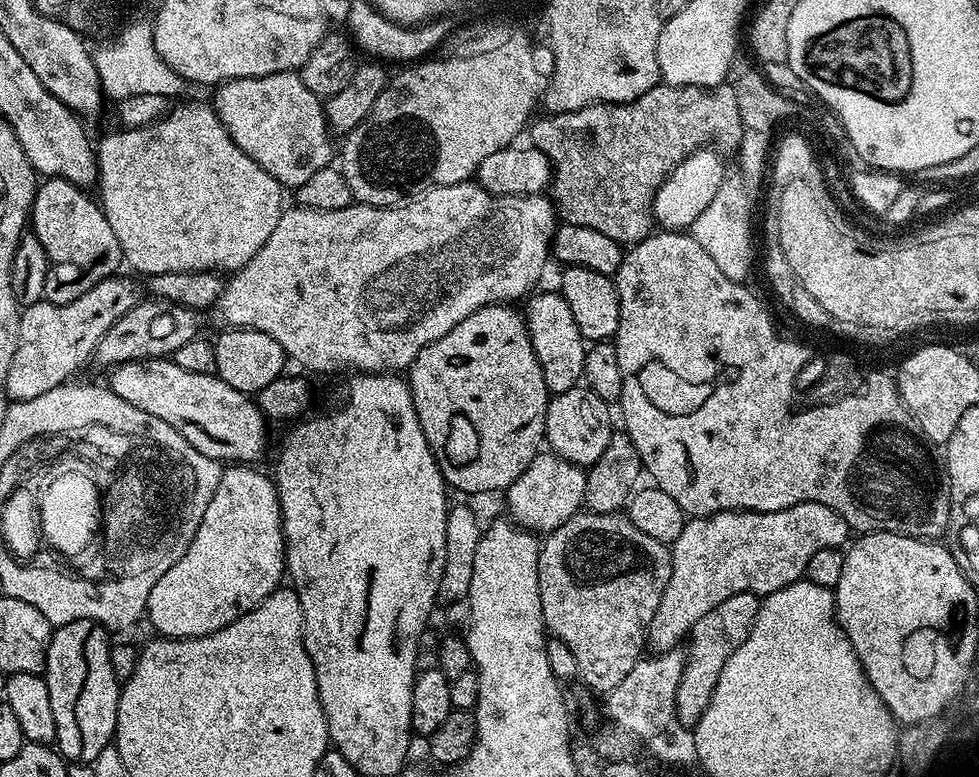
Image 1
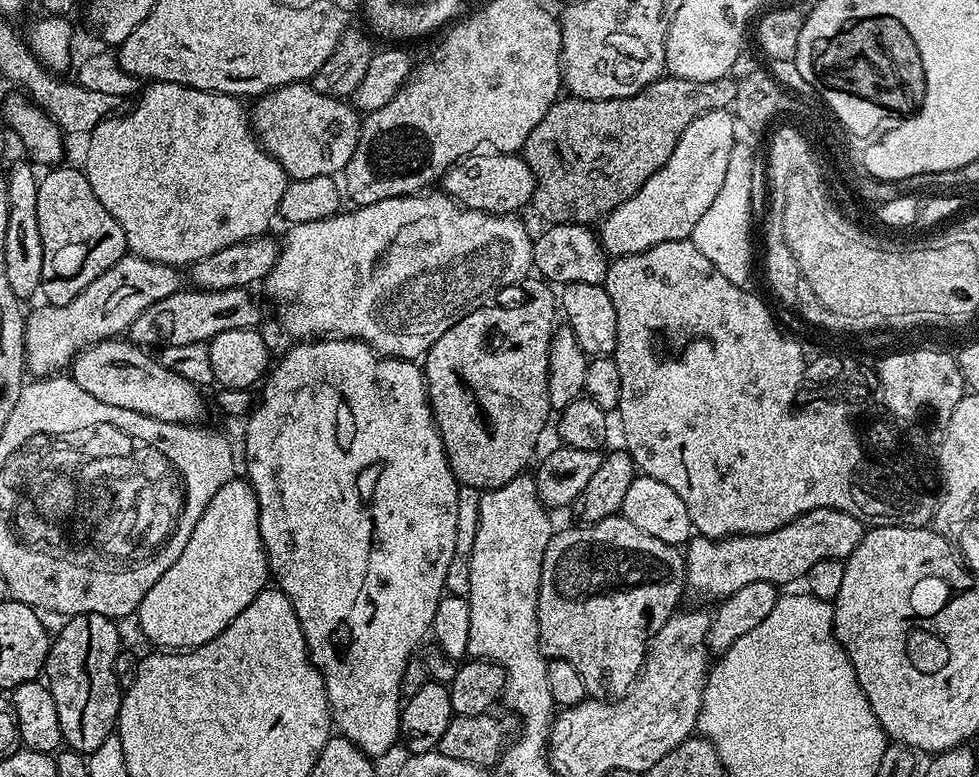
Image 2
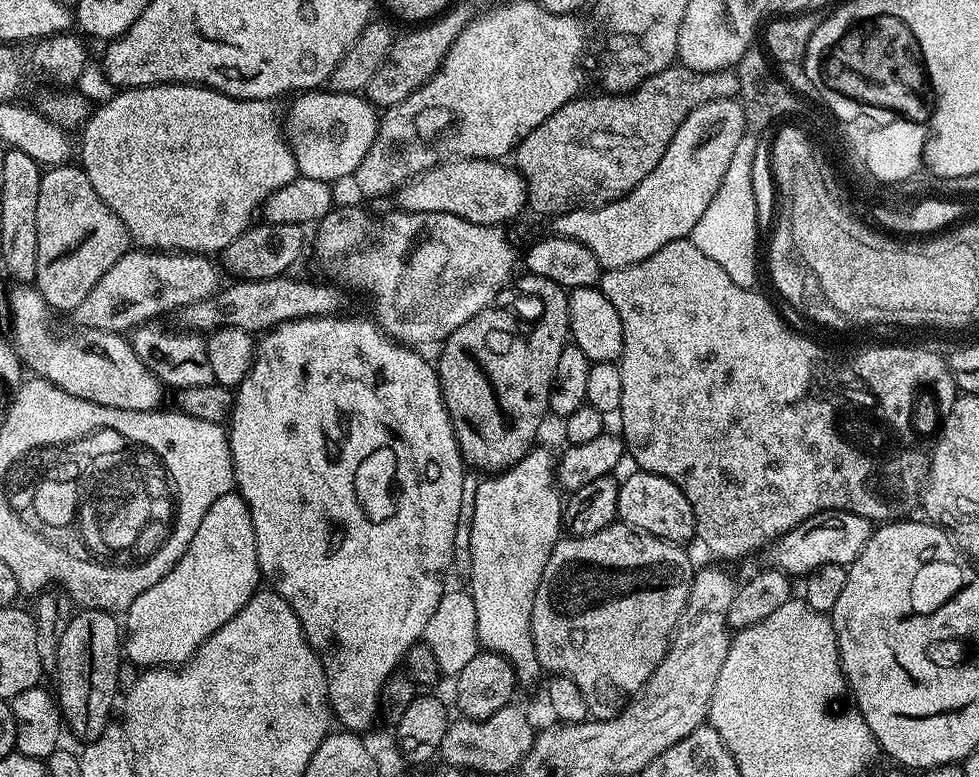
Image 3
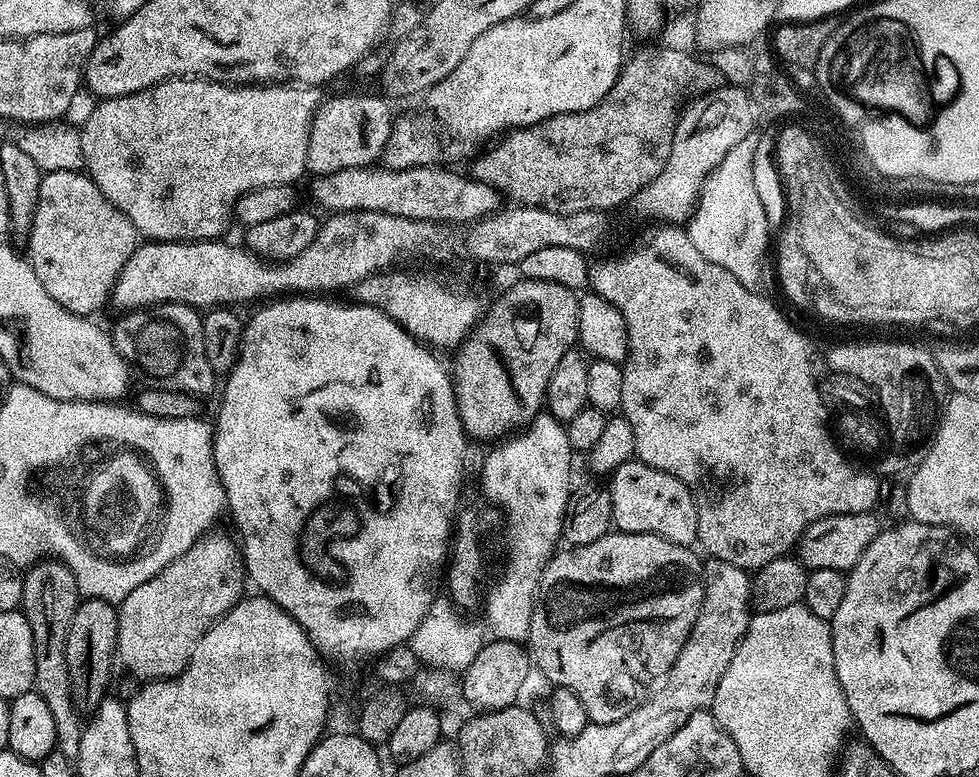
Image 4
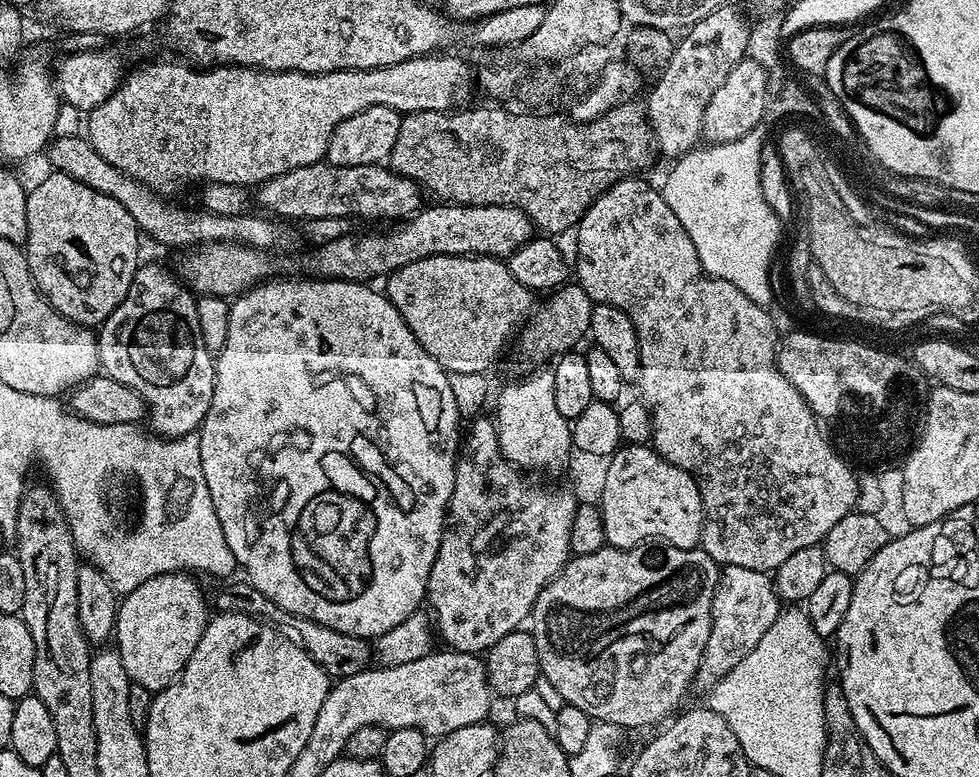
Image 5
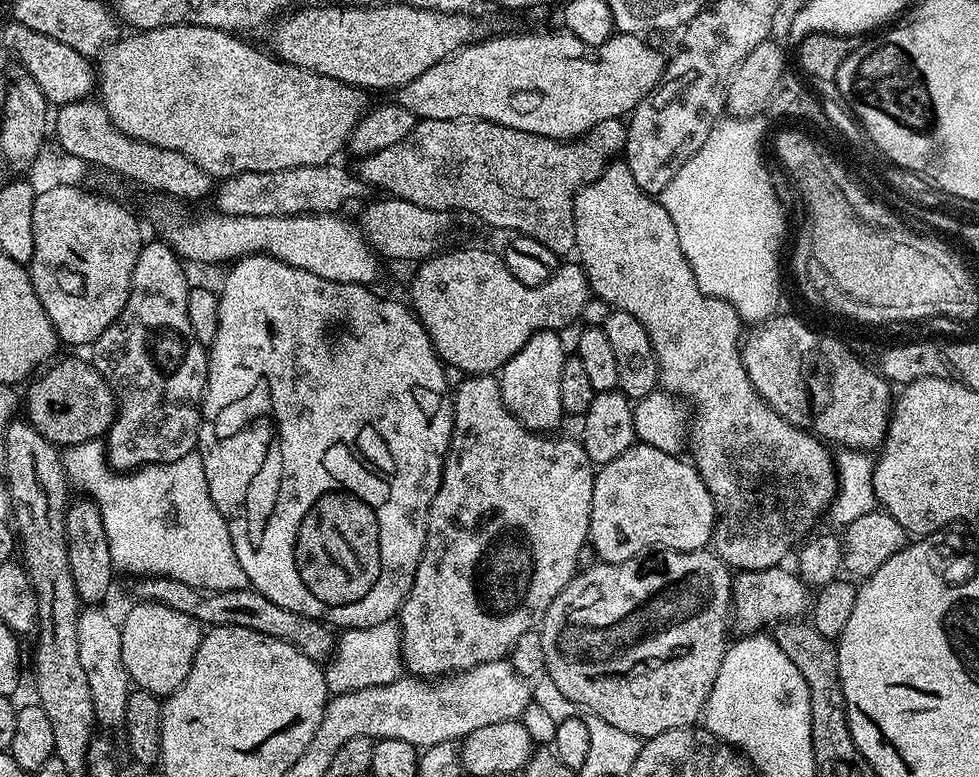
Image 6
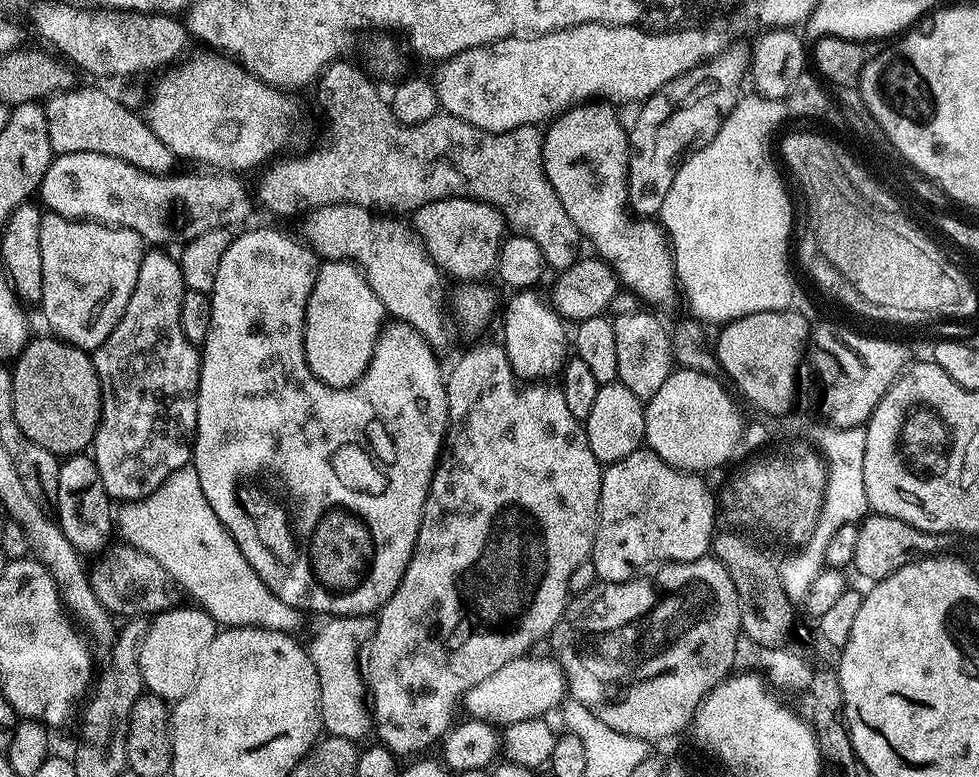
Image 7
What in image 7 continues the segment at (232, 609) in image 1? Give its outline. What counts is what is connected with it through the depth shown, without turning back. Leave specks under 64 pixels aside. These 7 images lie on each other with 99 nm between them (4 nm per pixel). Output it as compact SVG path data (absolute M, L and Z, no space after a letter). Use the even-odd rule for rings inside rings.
M177 606L169 612L157 612L151 617L144 639L140 641L138 666L142 670L144 687L165 702L175 702L196 685L200 674L200 659L216 636L218 625L209 612L199 606Z

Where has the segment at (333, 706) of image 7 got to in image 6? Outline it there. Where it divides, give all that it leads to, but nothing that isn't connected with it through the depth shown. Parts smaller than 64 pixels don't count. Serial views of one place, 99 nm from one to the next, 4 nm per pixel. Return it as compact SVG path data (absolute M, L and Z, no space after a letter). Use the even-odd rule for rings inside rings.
M395 619L378 622L378 626L341 631L330 659L323 665L326 686L332 694L386 686L405 668L400 650L400 625Z

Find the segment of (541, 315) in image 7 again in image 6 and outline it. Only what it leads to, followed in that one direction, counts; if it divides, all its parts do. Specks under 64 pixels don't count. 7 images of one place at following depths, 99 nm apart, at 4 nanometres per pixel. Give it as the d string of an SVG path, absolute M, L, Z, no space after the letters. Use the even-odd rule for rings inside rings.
M556 330L536 332L516 354L504 363L498 373L500 397L504 399L505 406L516 415L518 422L522 422L532 432L551 433L559 426L560 419L565 419L566 416L562 410L562 393L558 391L558 385L562 382L562 366L566 355L566 349L560 341L560 336L561 333Z

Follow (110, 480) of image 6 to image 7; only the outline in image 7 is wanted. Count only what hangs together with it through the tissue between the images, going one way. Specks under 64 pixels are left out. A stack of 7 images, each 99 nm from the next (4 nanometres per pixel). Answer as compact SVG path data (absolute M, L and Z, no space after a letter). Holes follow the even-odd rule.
M195 467L174 470L174 474L167 476L149 496L121 503L115 513L114 524L123 543L150 554L150 558L162 565L162 570L170 574L176 585L183 591L185 588L196 599L193 601L205 612L209 612L217 625L230 628L269 628L289 634L297 631L295 628L300 624L301 613L272 595L262 578L258 578L258 574L246 562L242 550L238 550L234 538L226 530L226 526L222 526L218 514L210 510L210 502L206 502L206 494L202 494L202 482L198 482Z

